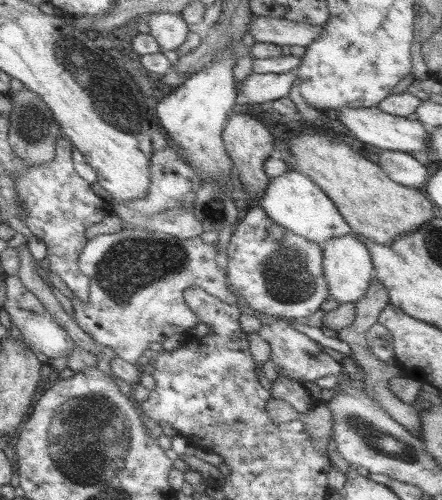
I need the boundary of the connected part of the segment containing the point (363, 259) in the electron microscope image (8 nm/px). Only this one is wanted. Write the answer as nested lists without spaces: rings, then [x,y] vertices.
[[[350,233],[344,237],[329,239],[323,243],[322,248],[323,274],[329,289],[329,297],[336,299],[340,304],[356,303],[370,287],[375,273],[368,247]]]

